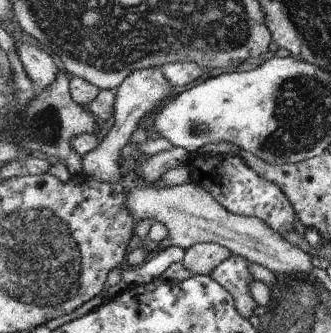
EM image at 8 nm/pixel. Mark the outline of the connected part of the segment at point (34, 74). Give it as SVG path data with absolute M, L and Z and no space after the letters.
M15 42L17 48L17 58L25 74L39 90L45 90L57 76L57 66L43 50L28 45L26 42Z

